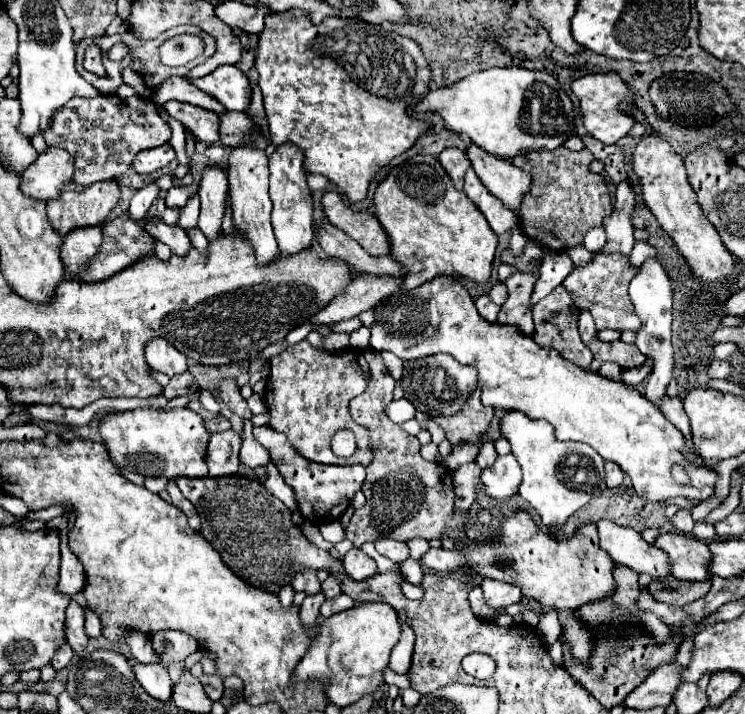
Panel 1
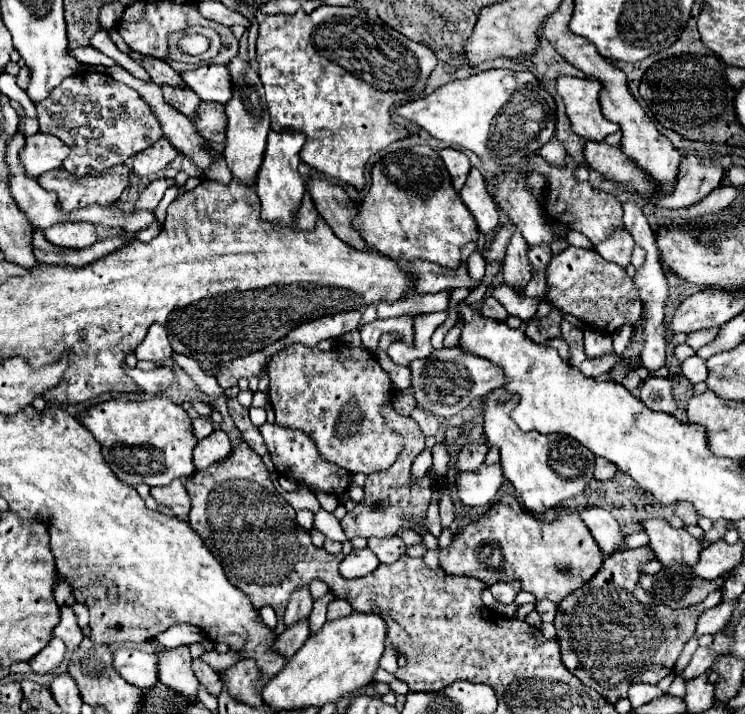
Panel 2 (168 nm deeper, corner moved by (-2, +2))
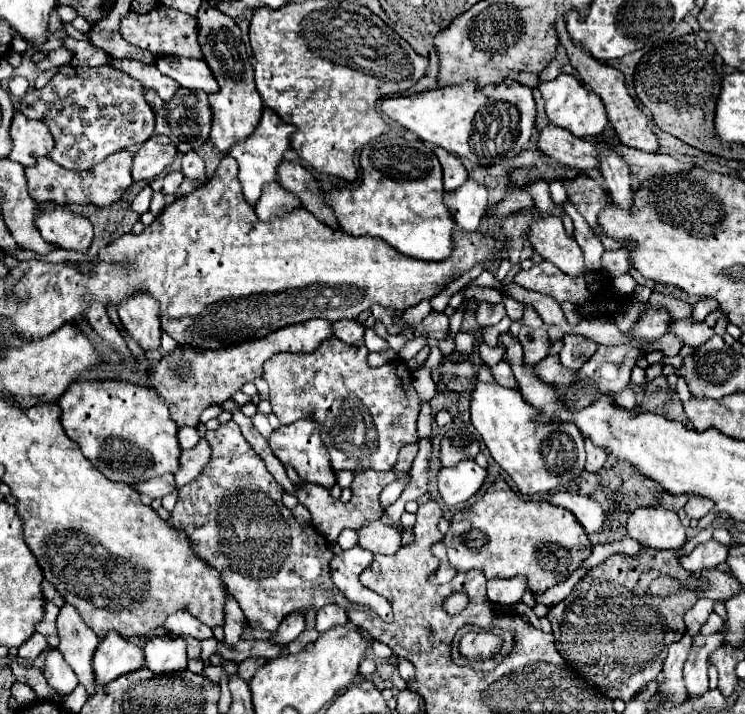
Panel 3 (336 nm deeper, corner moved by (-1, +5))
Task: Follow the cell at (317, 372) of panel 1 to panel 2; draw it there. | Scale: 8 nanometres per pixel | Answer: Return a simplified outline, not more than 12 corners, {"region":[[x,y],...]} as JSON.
{"region":[[366,348],[270,360],[276,424],[348,472],[386,470],[388,372]]}

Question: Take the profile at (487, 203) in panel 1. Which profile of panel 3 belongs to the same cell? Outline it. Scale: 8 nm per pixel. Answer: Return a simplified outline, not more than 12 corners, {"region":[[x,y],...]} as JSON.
{"region":[[475,179],[445,193],[463,231],[475,231],[487,211],[487,189]]}

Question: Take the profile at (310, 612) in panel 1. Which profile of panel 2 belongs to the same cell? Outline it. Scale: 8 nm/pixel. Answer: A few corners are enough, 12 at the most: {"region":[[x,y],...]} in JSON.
{"region":[[308,622],[290,626],[272,650],[290,658],[310,636]]}

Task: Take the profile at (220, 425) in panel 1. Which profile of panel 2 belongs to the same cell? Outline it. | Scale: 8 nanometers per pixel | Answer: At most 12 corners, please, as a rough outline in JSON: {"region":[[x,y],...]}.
{"region":[[196,418],[192,432],[196,440],[206,438],[214,428],[208,418]]}

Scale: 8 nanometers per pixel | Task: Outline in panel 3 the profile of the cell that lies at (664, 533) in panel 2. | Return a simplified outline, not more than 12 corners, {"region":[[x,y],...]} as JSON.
{"region":[[639,507],[627,533],[651,549],[677,551],[685,527],[675,511]]}

